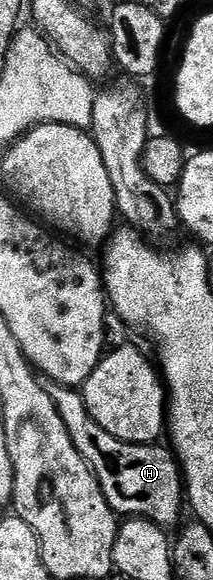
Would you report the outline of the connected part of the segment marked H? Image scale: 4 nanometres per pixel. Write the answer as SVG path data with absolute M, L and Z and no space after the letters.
M53 383L48 386L48 391L51 403L55 403L55 411L59 411L59 419L63 419L63 427L67 427L67 435L71 435L71 443L75 443L75 451L79 451L97 476L99 487L114 513L125 519L143 517L163 530L176 530L182 524L183 474L172 448L165 446L164 449L161 443L127 443L115 439L115 435L107 435L107 431L91 419L85 394L80 388Z

